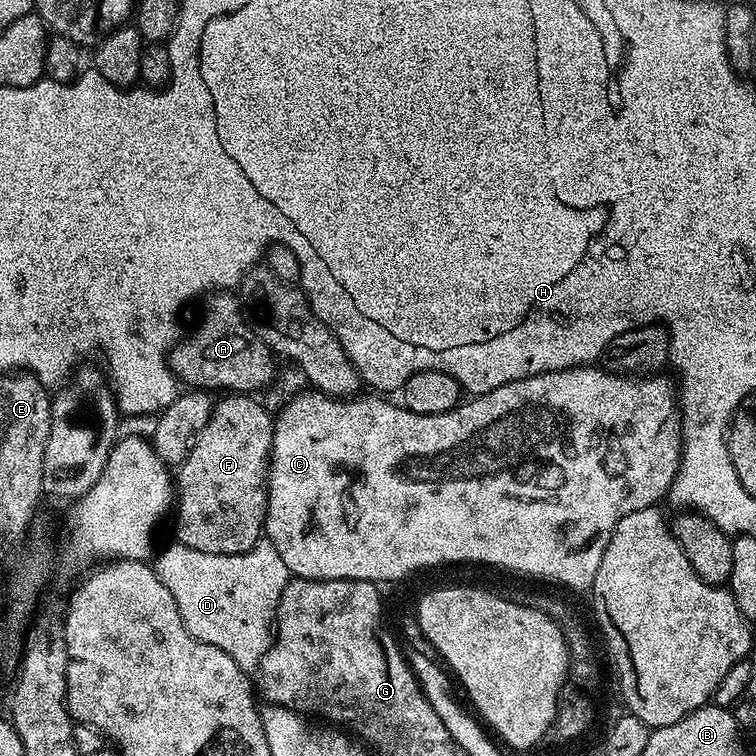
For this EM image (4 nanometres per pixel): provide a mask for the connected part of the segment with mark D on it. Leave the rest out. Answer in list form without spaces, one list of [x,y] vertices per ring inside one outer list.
[[[267,542],[255,544],[242,554],[202,554],[202,550],[171,543],[155,553],[154,567],[162,586],[174,594],[186,630],[230,654],[243,672],[255,673],[274,639],[276,611],[290,579],[286,562]]]

